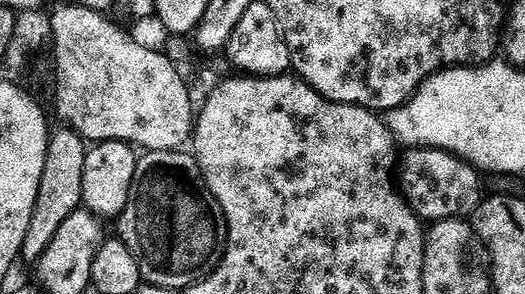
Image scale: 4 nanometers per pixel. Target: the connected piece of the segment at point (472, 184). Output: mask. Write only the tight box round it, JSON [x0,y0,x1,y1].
[398,148,483,223]

